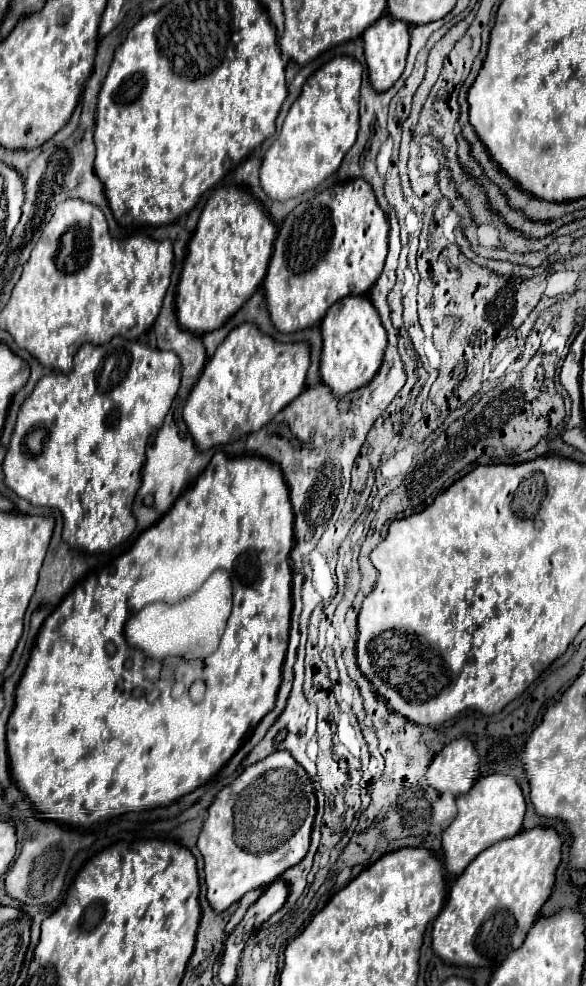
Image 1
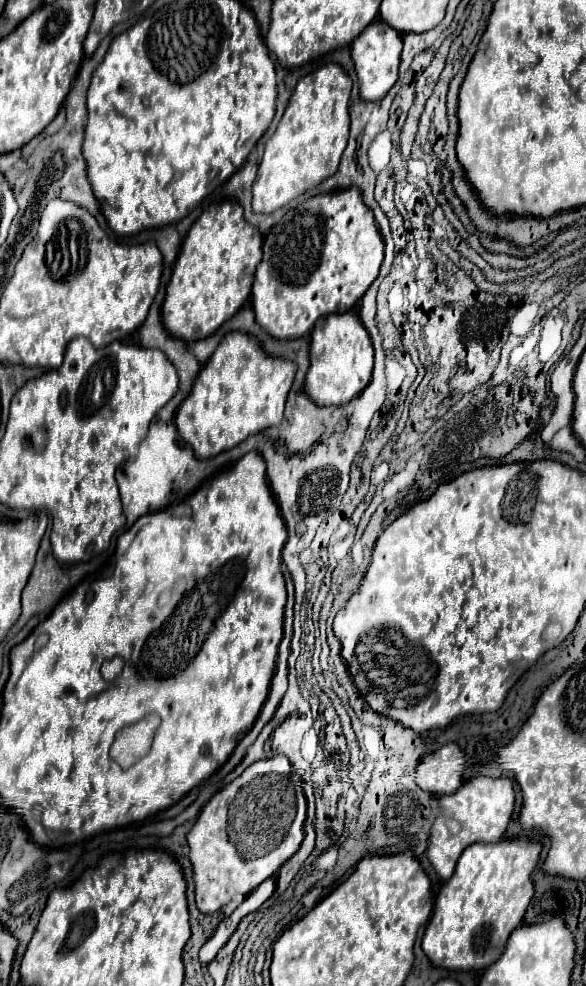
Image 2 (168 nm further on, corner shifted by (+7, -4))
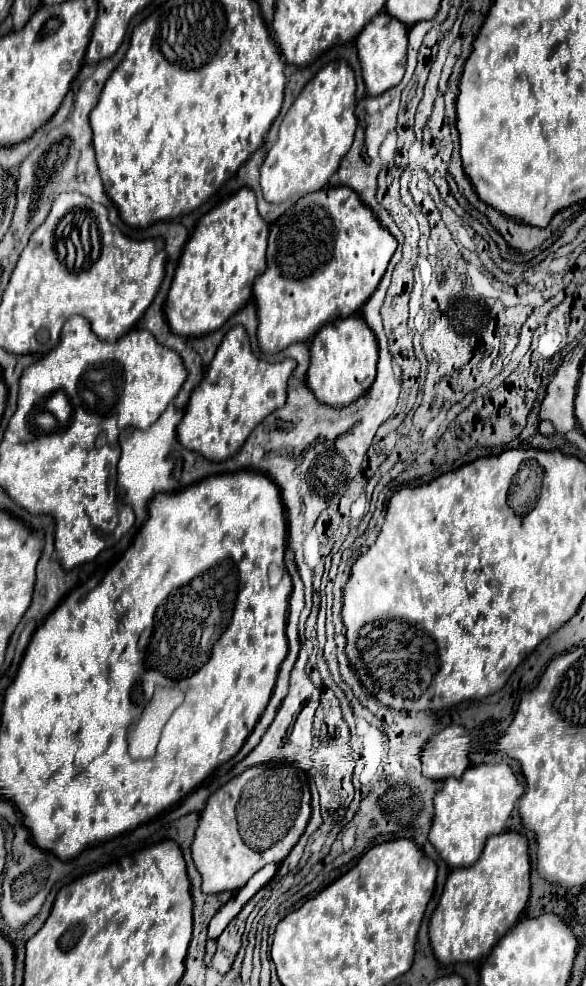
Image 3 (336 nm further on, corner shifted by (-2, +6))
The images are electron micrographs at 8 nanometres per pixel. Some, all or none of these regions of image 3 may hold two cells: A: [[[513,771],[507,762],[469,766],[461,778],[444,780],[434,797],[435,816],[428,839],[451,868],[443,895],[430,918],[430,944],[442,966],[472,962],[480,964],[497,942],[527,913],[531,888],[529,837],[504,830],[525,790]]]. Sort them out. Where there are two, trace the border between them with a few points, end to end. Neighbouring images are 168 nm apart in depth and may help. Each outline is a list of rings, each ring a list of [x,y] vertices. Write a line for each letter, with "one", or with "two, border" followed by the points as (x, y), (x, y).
A: two, border (504, 831), (491, 834), (485, 840), (482, 851), (473, 864), (453, 867), (451, 869)

